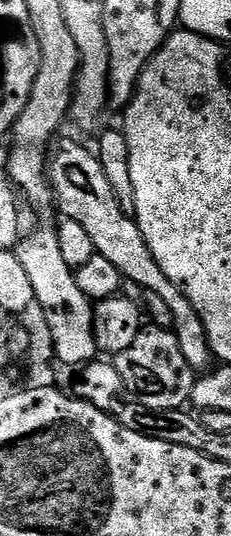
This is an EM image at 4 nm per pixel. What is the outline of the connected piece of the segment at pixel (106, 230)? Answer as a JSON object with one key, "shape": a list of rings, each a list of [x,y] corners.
{"shape":[[[61,140],[53,145],[48,156],[50,190],[56,208],[58,204],[65,219],[80,222],[80,226],[84,226],[84,230],[92,237],[95,253],[108,258],[108,262],[120,270],[123,281],[136,282],[142,289],[153,290],[160,294],[160,298],[164,298],[164,302],[168,302],[168,310],[172,310],[174,319],[172,331],[180,342],[184,359],[188,361],[188,366],[194,368],[195,373],[205,373],[211,367],[212,353],[200,314],[196,314],[192,302],[188,302],[176,282],[172,282],[172,278],[160,270],[160,262],[152,258],[152,250],[148,250],[148,242],[144,242],[138,221],[120,210],[120,202],[116,202],[116,194],[112,194],[112,186],[108,183],[104,166],[100,166],[97,155],[74,140]]]}

